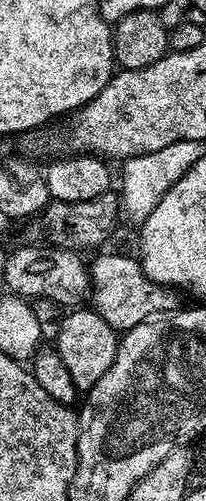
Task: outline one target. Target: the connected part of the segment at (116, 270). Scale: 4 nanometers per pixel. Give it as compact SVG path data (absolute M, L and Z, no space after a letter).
M99 254L89 262L89 302L97 313L109 324L116 332L126 332L132 330L137 324L145 320L154 318L157 314L167 314L170 310L180 309L180 291L173 286L162 286L145 276L143 267L138 257L127 254Z

